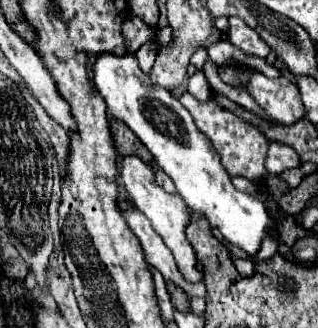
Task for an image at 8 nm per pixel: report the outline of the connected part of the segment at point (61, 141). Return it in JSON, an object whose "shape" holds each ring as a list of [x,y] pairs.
{"shape":[[[35,112],[39,124],[43,126],[43,130],[49,134],[49,140],[51,140],[51,146],[55,148],[57,152],[57,162],[61,168],[65,168],[65,162],[67,162],[67,146],[69,146],[69,136],[67,136],[67,130],[63,130],[63,126],[59,126],[53,118],[47,116],[47,112],[41,112],[41,118],[39,114]]]}

